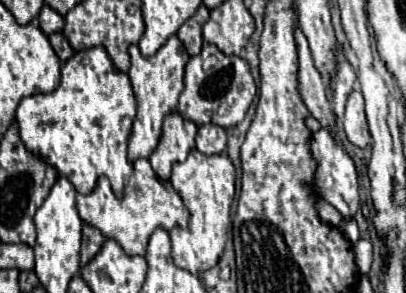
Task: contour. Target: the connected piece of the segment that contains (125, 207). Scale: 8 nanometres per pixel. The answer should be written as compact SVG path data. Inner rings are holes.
M148 159L134 161L134 173L124 187L122 199L114 195L110 181L106 177L100 177L98 187L90 195L77 194L76 205L86 225L98 229L106 239L114 239L128 255L144 255L154 229L162 227L170 231L176 225L182 229L186 229L188 225L188 213L182 199L178 197L178 193L174 193L170 181L162 181L156 177Z

